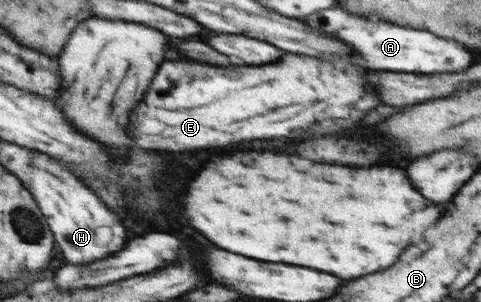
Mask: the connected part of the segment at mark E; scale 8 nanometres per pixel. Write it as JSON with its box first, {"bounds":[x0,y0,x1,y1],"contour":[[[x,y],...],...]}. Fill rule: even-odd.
{"bounds":[128,53,380,151],"contour":[[[282,53],[282,57],[268,65],[244,65],[244,67],[212,67],[212,65],[196,65],[186,61],[168,61],[160,67],[152,87],[146,97],[134,107],[130,115],[132,127],[128,133],[136,141],[136,145],[152,151],[186,151],[186,149],[216,149],[228,147],[242,141],[252,139],[274,139],[274,137],[290,137],[290,139],[306,139],[318,137],[322,133],[334,133],[342,129],[356,127],[360,119],[364,119],[366,111],[380,105],[380,97],[366,83],[364,75],[368,71],[352,65],[344,59],[318,59],[296,53]]]}

